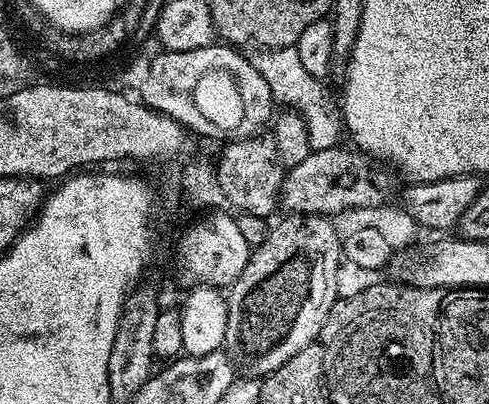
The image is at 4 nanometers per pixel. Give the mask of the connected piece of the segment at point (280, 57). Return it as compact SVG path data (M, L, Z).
M283 46L280 49L262 48L251 55L254 68L258 69L262 78L269 85L272 99L275 103L286 108L295 108L307 124L310 132L310 146L313 151L334 148L341 145L340 130L342 131L342 114L332 102L328 102L325 83L306 71L299 59L295 46Z

